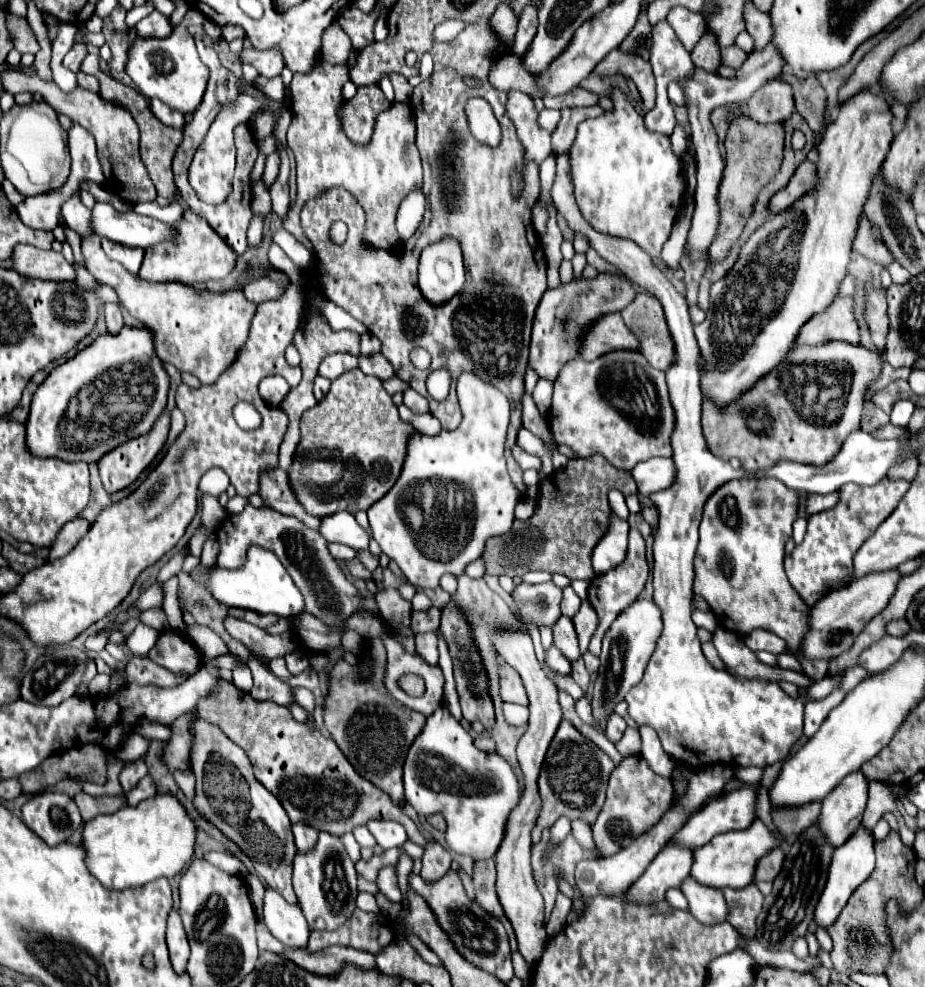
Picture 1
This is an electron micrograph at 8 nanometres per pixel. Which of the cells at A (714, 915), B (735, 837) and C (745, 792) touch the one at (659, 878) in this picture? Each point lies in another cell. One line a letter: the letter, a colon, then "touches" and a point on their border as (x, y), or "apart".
A: touches (683, 880)
B: touches (693, 861)
C: touches (682, 845)

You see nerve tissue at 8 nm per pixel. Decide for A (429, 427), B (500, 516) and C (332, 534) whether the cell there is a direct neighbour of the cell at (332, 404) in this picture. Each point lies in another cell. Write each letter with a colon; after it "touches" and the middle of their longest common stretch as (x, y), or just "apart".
A: touches (405, 420)
B: touches (400, 472)
C: touches (338, 511)

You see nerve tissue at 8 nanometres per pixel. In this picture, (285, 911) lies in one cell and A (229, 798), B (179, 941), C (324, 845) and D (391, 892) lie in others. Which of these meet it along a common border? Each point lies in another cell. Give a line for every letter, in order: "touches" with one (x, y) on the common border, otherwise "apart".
A: touches (282, 896)
B: apart
C: touches (305, 918)
D: apart

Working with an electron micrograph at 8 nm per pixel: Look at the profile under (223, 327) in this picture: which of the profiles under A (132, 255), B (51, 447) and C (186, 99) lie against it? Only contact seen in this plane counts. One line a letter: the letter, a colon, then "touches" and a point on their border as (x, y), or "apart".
A: touches (116, 260)
B: touches (154, 341)
C: apart

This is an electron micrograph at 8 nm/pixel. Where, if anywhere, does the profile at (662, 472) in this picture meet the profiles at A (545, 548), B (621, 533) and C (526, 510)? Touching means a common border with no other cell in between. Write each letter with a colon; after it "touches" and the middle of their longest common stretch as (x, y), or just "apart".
A: touches (633, 480)
B: apart
C: apart

